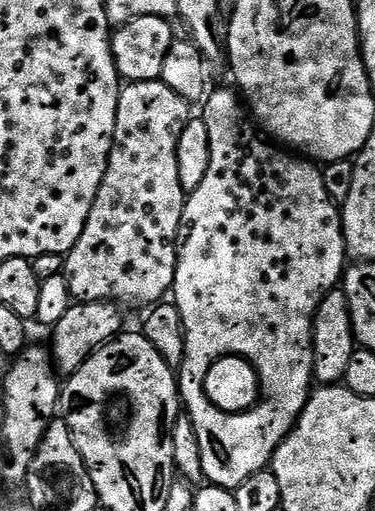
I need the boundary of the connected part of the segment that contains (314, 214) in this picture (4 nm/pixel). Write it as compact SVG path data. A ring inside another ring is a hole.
M215 88L205 98L204 104L201 106L203 109L200 113L200 120L208 127L208 147L212 147L212 159L208 159L208 171L205 173L200 187L196 187L196 191L189 193L186 198L186 210L182 216L180 230L178 266L174 276L172 303L180 311L180 319L184 319L184 331L186 332L184 359L180 372L177 374L178 391L181 404L184 406L185 416L192 419L192 427L196 427L196 439L200 439L200 459L204 463L204 475L209 484L233 491L240 487L240 483L244 483L244 479L248 479L248 475L256 475L256 471L267 468L273 462L274 452L278 450L282 440L294 430L298 417L304 411L314 381L314 316L326 294L341 282L344 270L348 265L348 254L346 240L342 234L342 214L339 206L328 195L328 187L324 187L322 169L313 160L302 155L295 155L267 140L256 128L252 114L244 104L243 98L233 88L231 88L232 90L217 89ZM228 356L242 357L250 362L261 385L261 396L258 403L242 413L229 413L220 410L209 401L209 397L205 393L205 379L208 376L209 368L220 358Z

